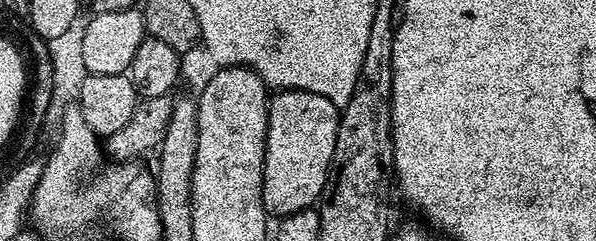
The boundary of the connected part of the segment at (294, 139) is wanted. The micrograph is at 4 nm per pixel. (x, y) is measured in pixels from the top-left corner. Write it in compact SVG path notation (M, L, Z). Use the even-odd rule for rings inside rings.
M290 86L284 87L284 92L279 92L270 97L267 105L267 141L265 142L265 154L263 155L263 205L267 207L268 213L282 218L288 216L290 212L300 212L303 208L310 208L323 195L323 187L327 185L327 174L331 170L331 159L333 150L337 146L337 130L339 129L340 109L329 102L329 98L321 98L321 94L313 94L305 90L299 90Z

